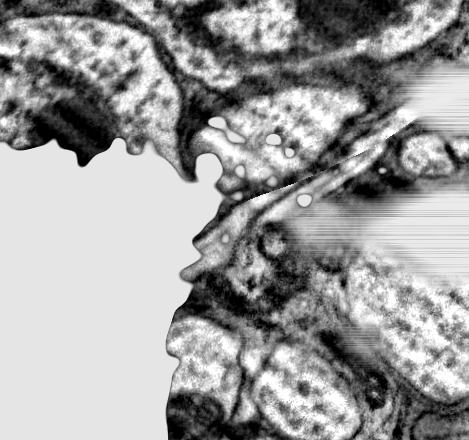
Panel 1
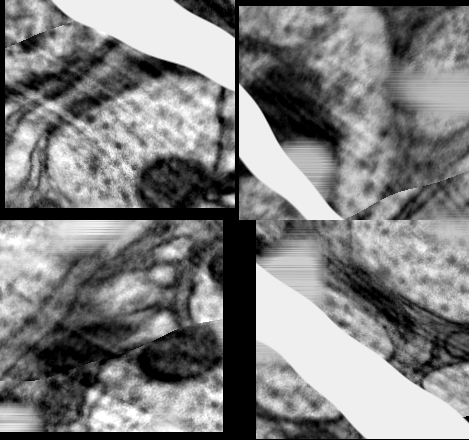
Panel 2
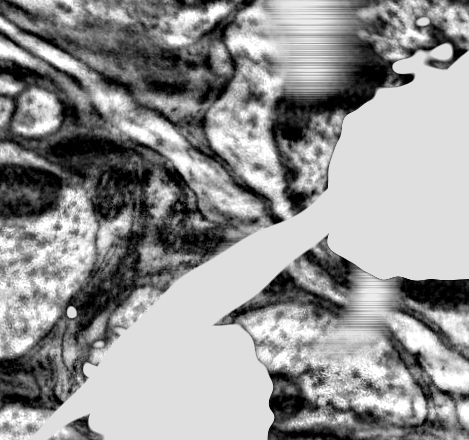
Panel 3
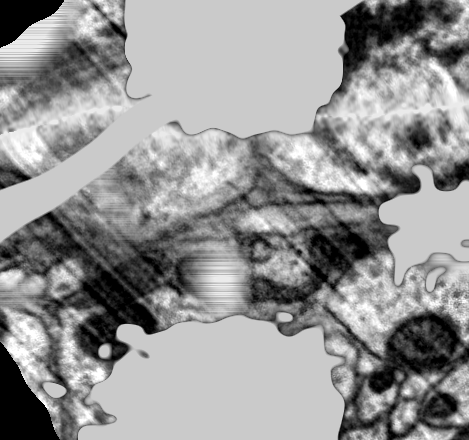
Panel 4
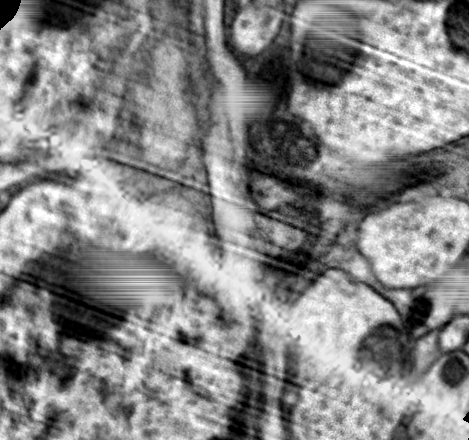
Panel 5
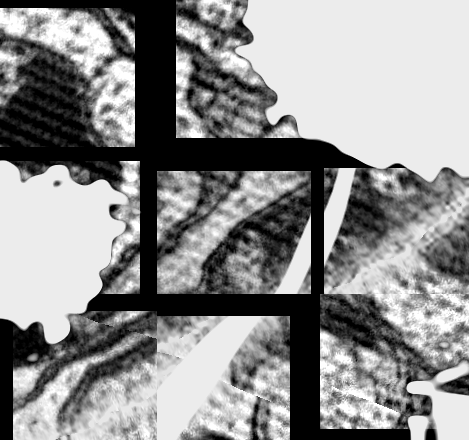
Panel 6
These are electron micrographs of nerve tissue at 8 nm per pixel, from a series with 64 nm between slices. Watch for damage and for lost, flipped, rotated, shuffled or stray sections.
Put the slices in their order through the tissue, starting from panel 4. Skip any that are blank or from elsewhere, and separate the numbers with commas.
4, 2, 1, 5, 3, 6

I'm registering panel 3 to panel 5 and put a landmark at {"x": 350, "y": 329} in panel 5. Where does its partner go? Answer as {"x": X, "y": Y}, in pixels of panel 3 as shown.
{"x": 272, "y": 358}

